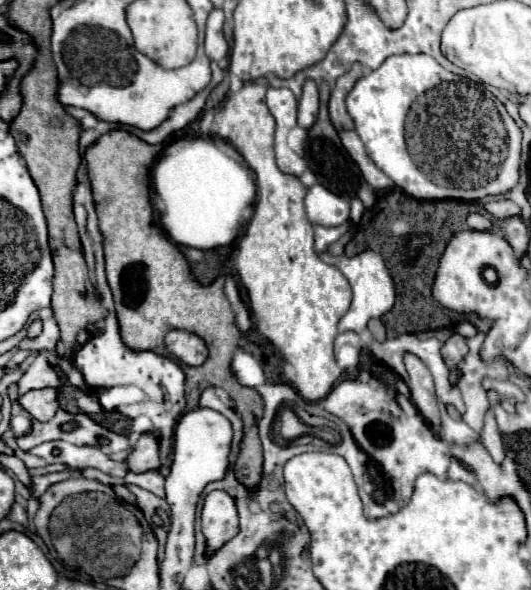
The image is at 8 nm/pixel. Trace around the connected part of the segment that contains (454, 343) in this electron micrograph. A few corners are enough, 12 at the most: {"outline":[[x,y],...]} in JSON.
{"outline":[[451,335],[443,343],[443,361],[455,371],[467,353],[465,339]]}

